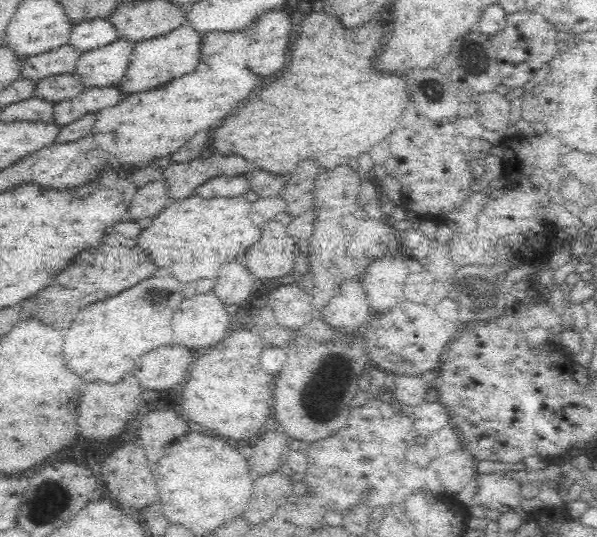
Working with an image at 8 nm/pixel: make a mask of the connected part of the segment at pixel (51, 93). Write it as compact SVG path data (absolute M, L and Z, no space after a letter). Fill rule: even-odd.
M74 71L62 75L50 75L37 83L36 95L54 103L72 99L87 88Z

